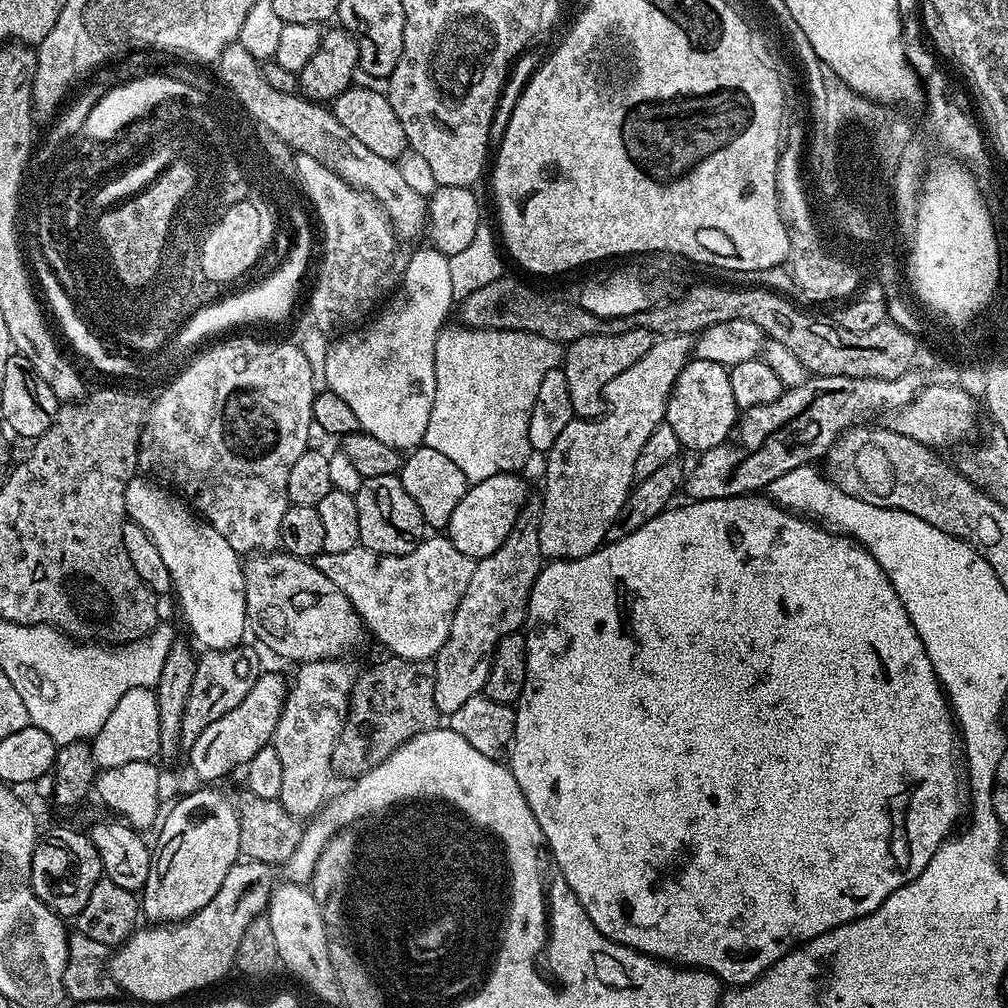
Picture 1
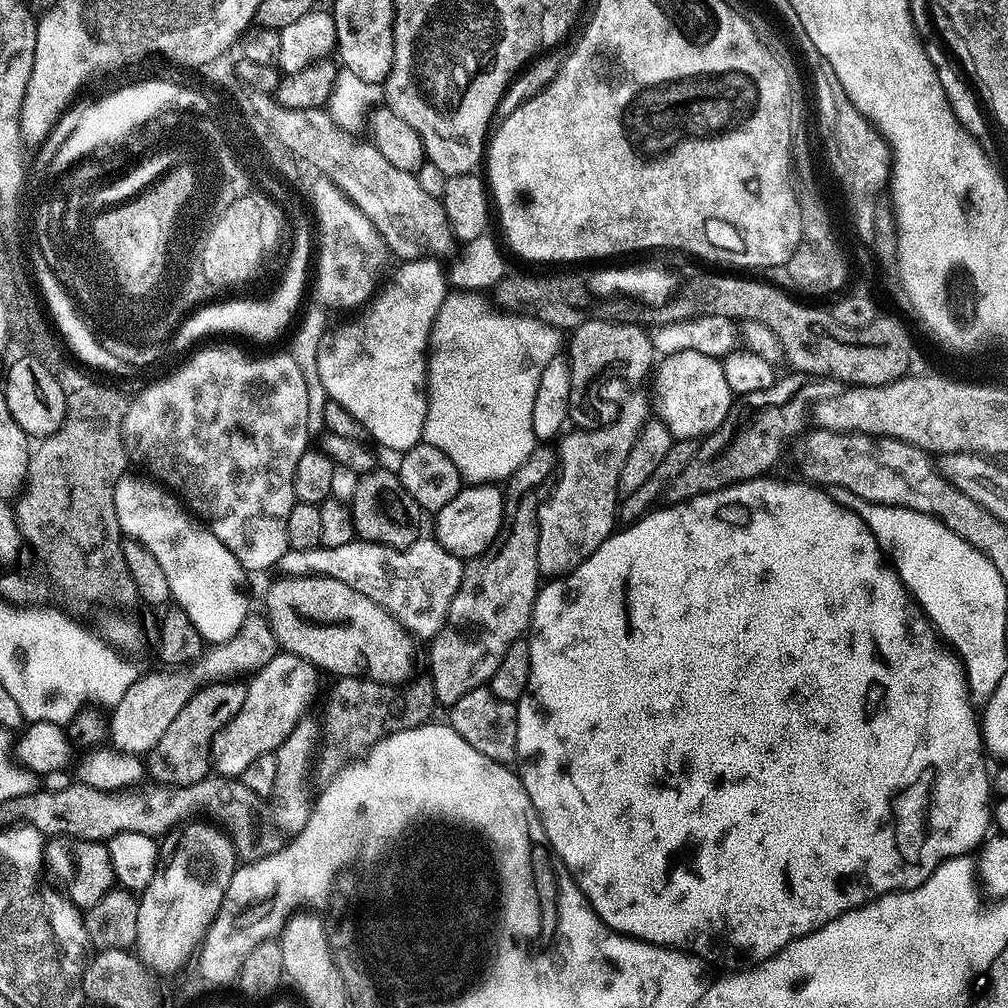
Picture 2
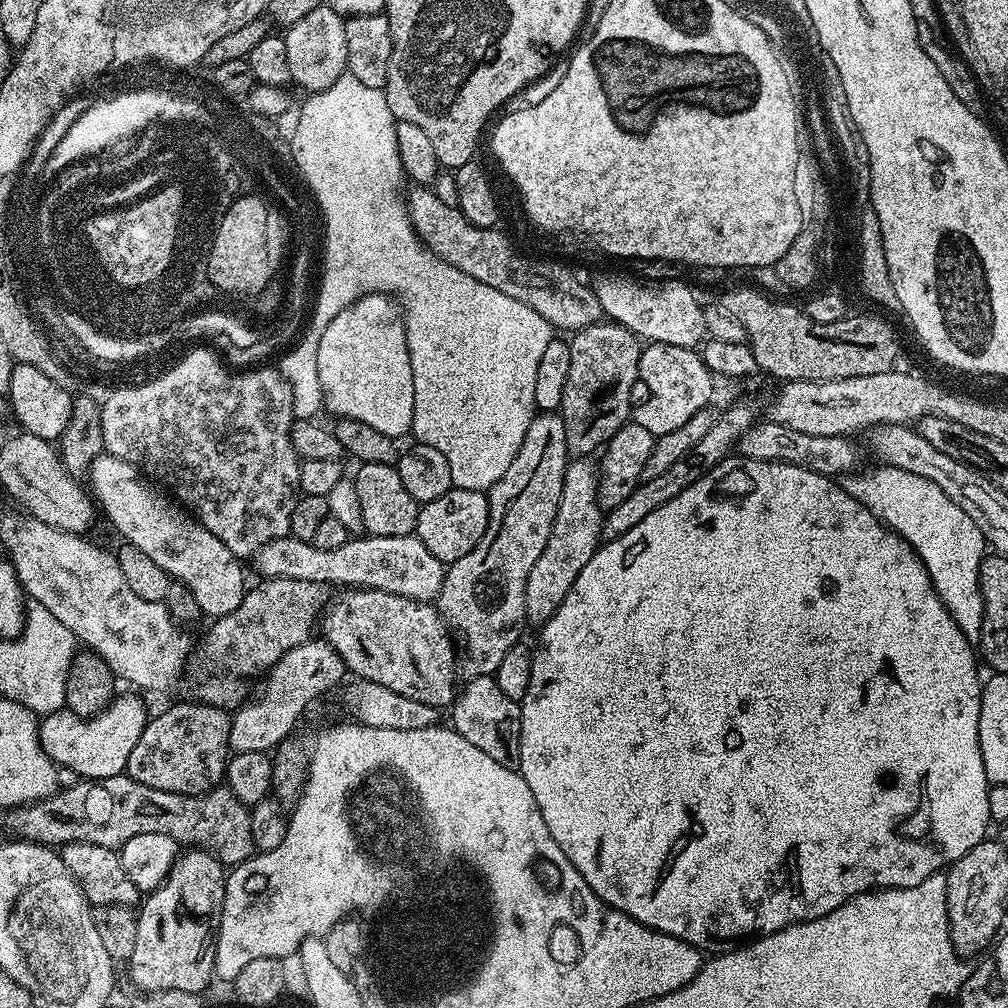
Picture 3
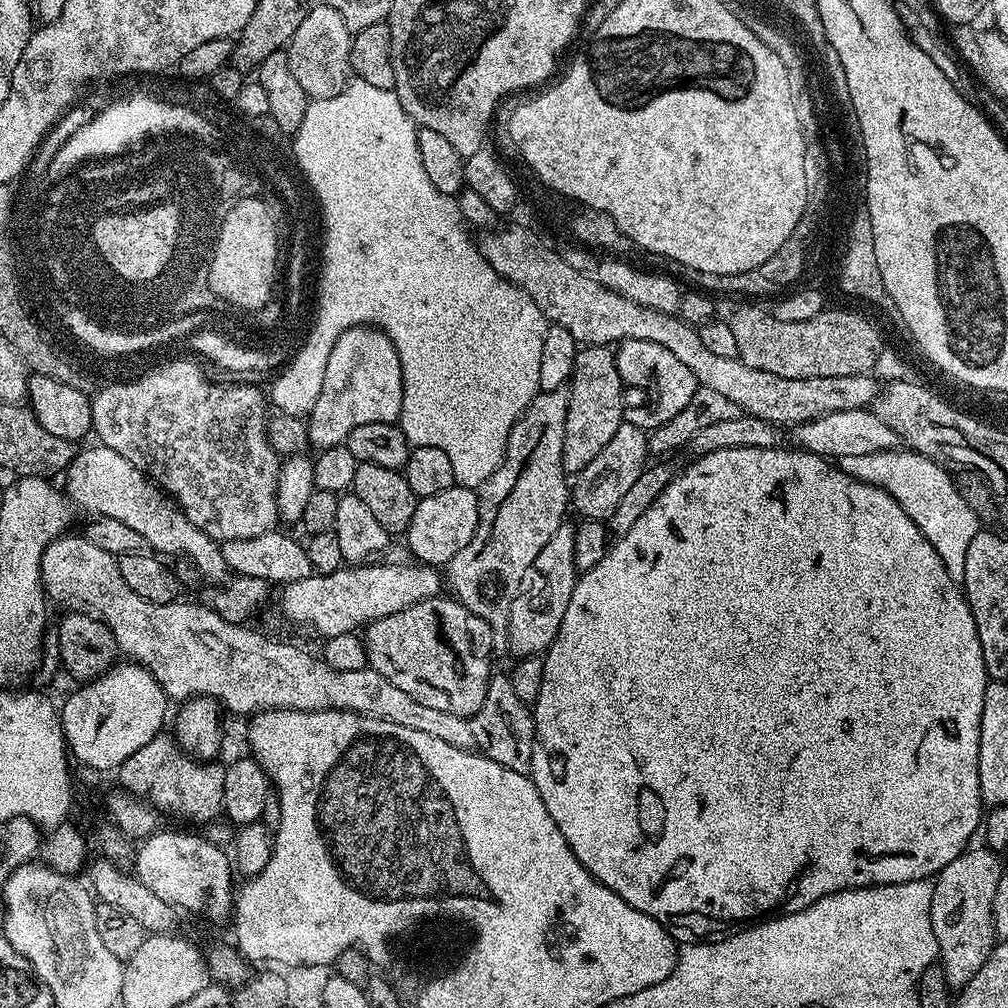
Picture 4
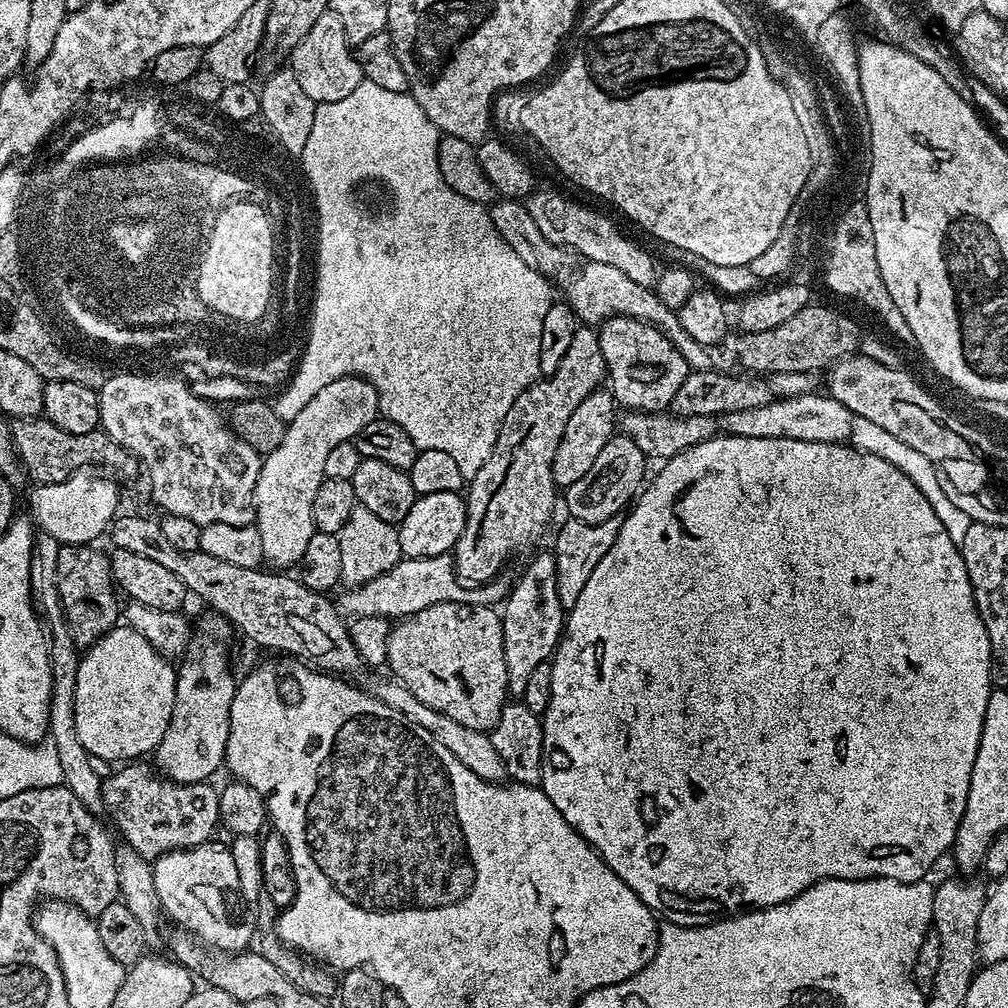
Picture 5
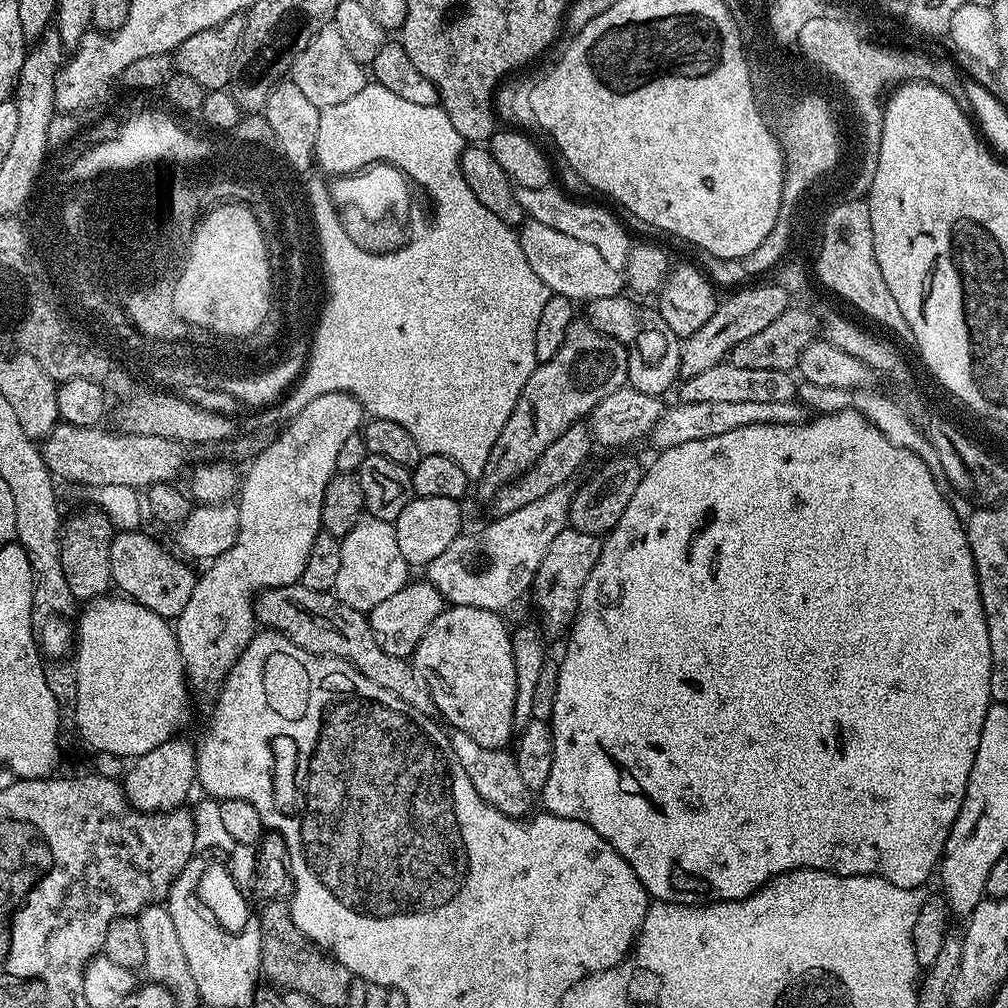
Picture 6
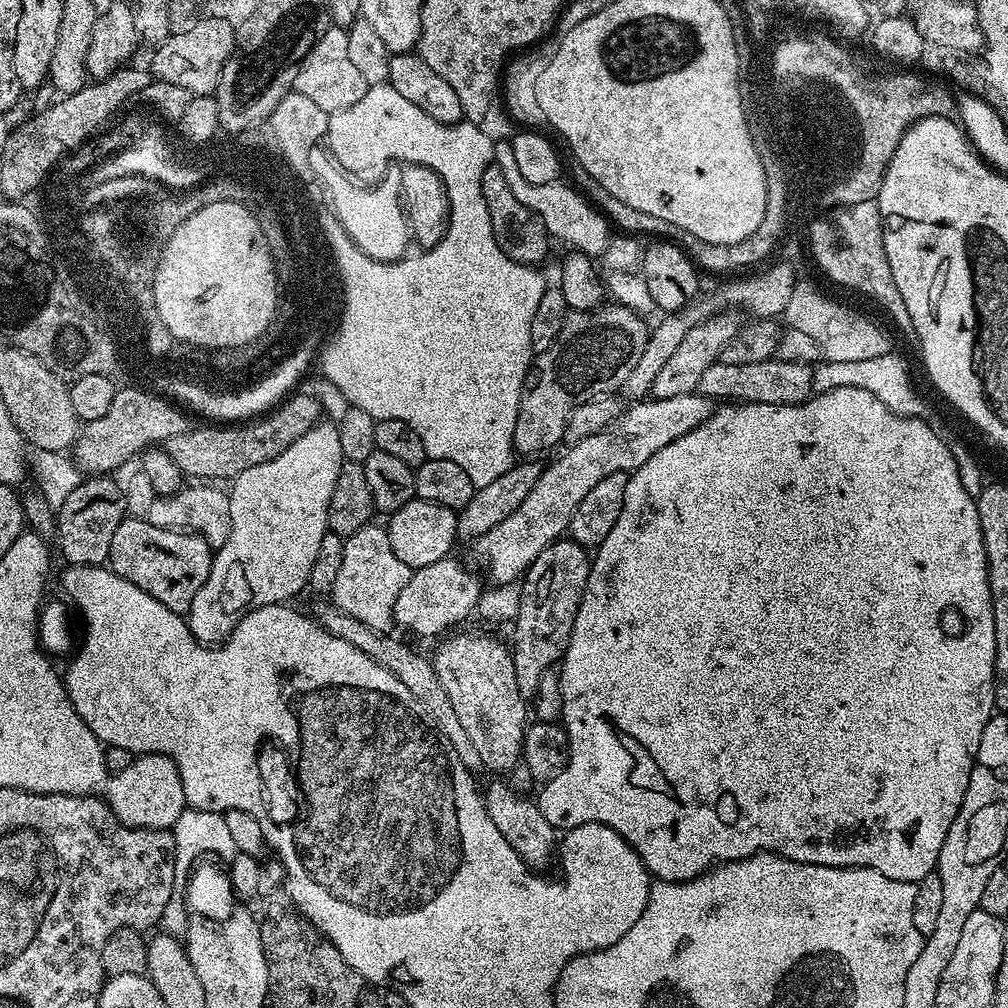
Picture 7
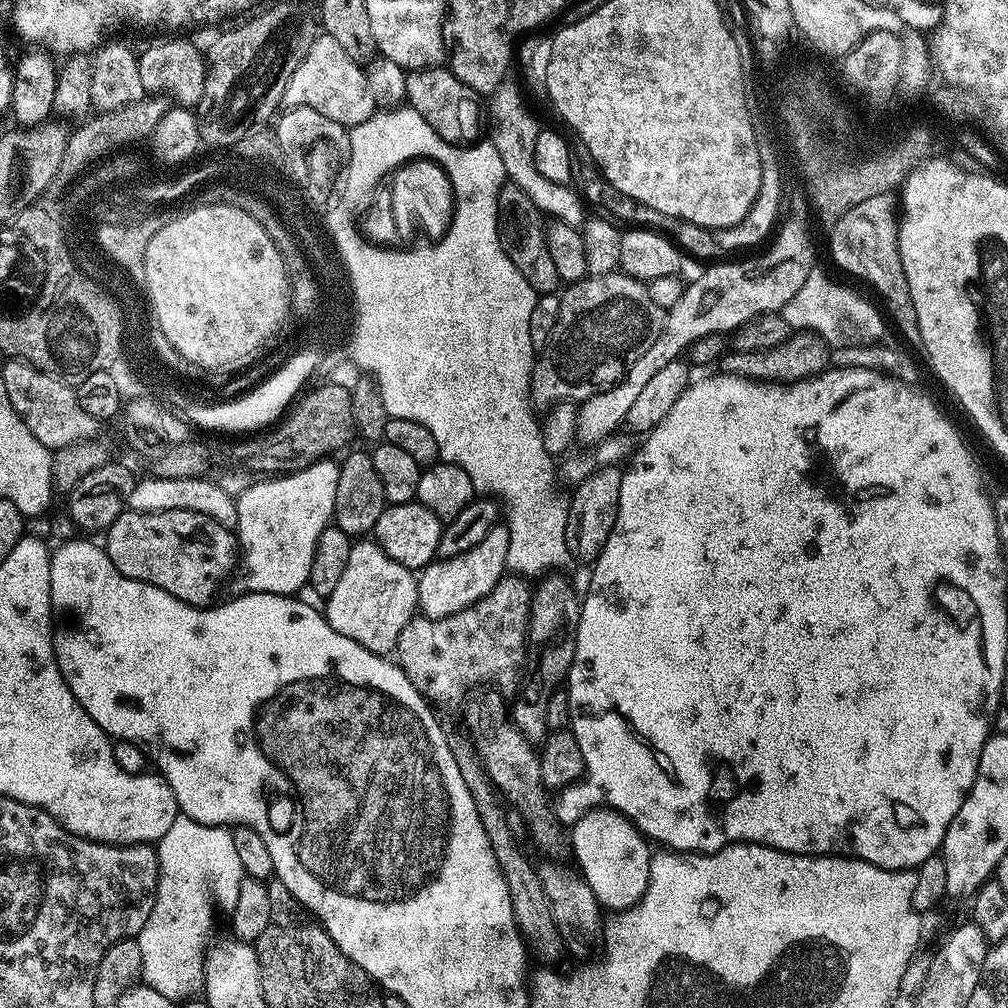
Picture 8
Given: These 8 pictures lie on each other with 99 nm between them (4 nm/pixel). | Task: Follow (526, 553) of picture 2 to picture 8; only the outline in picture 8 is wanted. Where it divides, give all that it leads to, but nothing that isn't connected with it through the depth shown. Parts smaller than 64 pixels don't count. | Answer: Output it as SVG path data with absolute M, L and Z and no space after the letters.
M619 270L608 272L605 276L589 275L587 278L580 280L579 283L565 287L563 291L559 293L559 297L558 322L554 322L554 330L548 336L548 343L544 345L542 351L535 357L532 366L530 400L537 409L544 408L543 410L548 410L557 404L565 402L583 402L589 400L594 394L602 394L606 390L613 388L613 386L628 373L628 367L634 362L638 362L638 358L642 358L642 354L646 354L646 350L650 350L650 346L654 346L654 342L658 338L658 334L664 323L665 313L649 299L645 285L641 283L641 281L635 280L633 276L624 275L624 273Z

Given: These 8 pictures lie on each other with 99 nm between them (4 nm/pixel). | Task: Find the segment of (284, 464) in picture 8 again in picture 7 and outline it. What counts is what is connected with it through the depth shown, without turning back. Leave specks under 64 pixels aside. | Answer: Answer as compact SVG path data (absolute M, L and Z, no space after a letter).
M292 394L279 406L252 422L232 422L227 426L208 426L175 434L166 442L170 458L177 463L185 477L200 482L228 482L233 476L250 470L262 462L270 462L286 450L306 430L310 430L321 419L320 404L312 396Z

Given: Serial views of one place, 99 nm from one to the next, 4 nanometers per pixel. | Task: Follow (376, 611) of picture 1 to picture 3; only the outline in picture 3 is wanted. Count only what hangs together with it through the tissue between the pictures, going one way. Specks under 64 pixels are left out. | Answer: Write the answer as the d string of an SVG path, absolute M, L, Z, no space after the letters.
M291 534L278 538L274 542L266 542L262 550L254 557L256 568L264 578L281 576L282 578L298 578L306 582L318 582L335 586L348 584L349 589L359 590L373 588L389 592L395 596L405 596L411 600L432 602L442 590L442 582L446 566L415 534L411 536L369 536L350 538L335 550L318 550L307 540L299 540Z

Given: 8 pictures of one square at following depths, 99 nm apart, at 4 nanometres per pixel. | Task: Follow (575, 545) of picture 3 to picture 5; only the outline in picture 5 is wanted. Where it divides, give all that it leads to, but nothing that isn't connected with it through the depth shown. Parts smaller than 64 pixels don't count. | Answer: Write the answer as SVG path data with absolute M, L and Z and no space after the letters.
M551 551L540 552L529 562L528 569L520 576L520 581L511 585L502 604L506 682L513 697L523 697L533 670L551 661L564 631L565 619L566 609L560 605L556 590L555 555Z

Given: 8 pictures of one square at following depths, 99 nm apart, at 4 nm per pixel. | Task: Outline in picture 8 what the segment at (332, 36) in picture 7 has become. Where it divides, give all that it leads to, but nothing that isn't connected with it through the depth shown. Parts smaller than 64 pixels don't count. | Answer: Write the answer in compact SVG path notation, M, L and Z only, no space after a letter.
M327 34L317 35L306 58L298 62L298 70L290 74L290 82L286 82L283 103L289 108L310 106L310 110L326 114L328 123L332 126L361 124L378 108L374 94L370 94L370 85L366 82L361 61L346 54L346 50L342 50L342 45Z

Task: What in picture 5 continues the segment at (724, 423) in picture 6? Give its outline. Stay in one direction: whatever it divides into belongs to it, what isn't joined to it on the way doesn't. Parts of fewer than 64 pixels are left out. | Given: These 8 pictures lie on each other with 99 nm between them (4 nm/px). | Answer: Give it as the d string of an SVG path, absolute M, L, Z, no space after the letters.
M817 390L802 396L773 398L766 406L754 410L734 410L719 417L721 433L742 438L798 438L802 442L845 443L854 431L852 411L832 396Z

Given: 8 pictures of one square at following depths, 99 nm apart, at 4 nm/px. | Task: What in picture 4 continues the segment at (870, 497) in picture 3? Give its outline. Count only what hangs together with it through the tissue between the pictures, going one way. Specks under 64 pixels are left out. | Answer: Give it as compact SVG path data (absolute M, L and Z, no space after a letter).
M895 451L850 454L839 457L838 467L854 478L886 489L932 543L948 573L953 578L963 577L966 570L966 550L982 528L979 518L976 517L979 516L977 509L972 507L967 495L963 496L956 489L956 484L948 473L951 471L945 465L930 462L927 456L919 454L896 455Z

